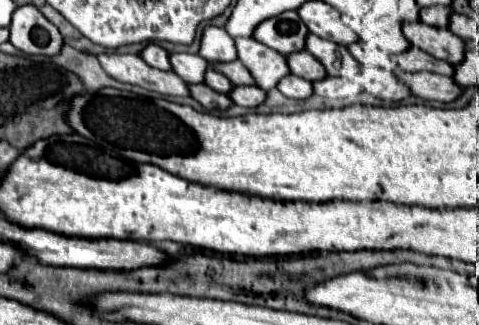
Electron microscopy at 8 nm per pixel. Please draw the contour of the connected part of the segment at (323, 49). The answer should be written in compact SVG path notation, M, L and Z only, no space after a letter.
M308 33L306 51L310 51L326 67L330 77L350 77L352 73L358 71L356 59L350 57L344 45L338 45L338 43L332 43L328 39L320 39Z

